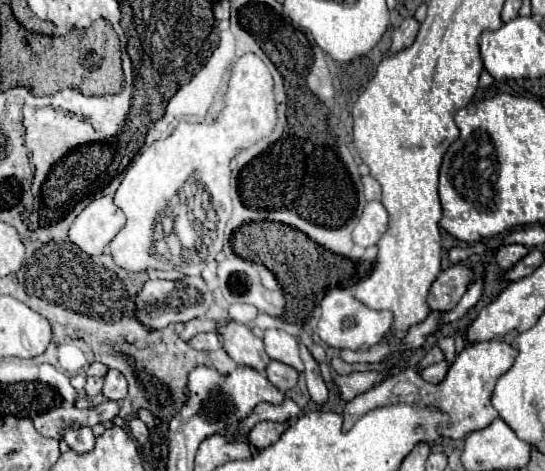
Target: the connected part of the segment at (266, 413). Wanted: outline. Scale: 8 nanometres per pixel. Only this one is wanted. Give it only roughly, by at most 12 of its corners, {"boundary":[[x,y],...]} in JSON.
{"boundary":[[284,396],[282,404],[262,402],[240,424],[250,432],[261,421],[286,422],[300,412],[298,404]]}

